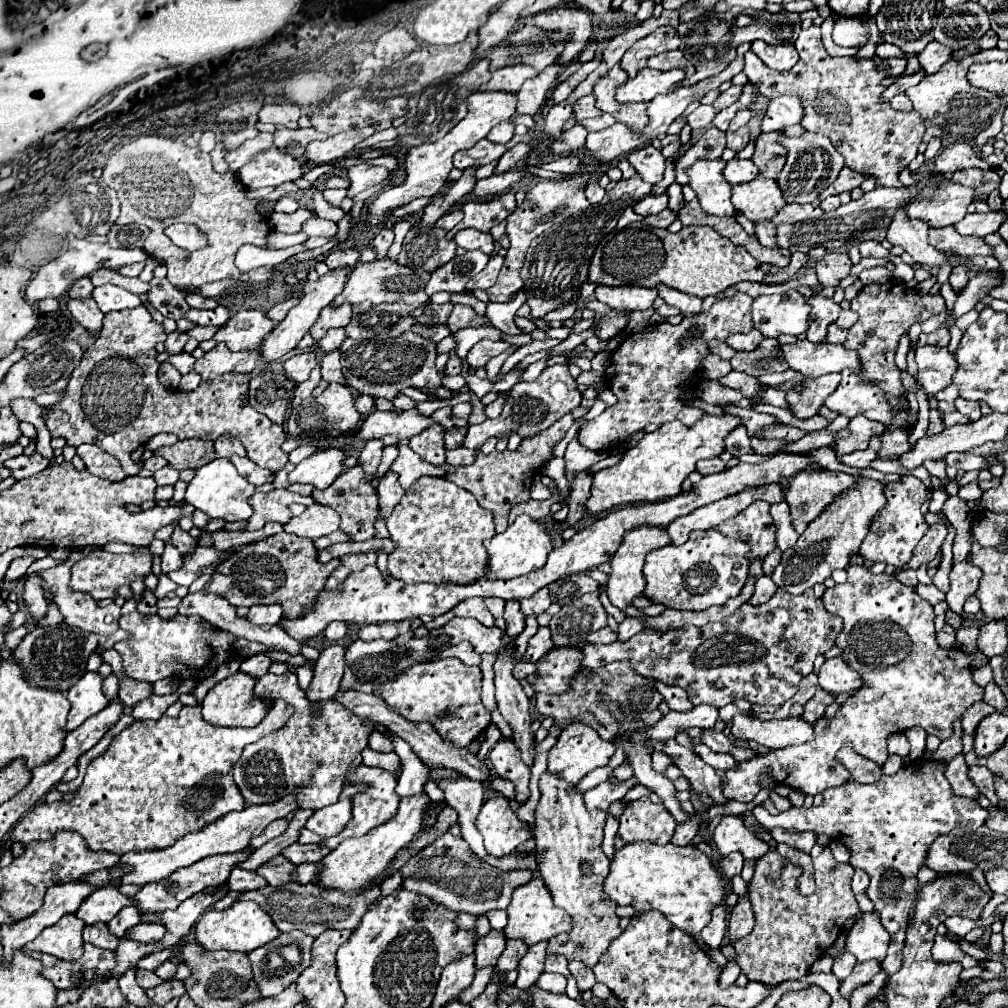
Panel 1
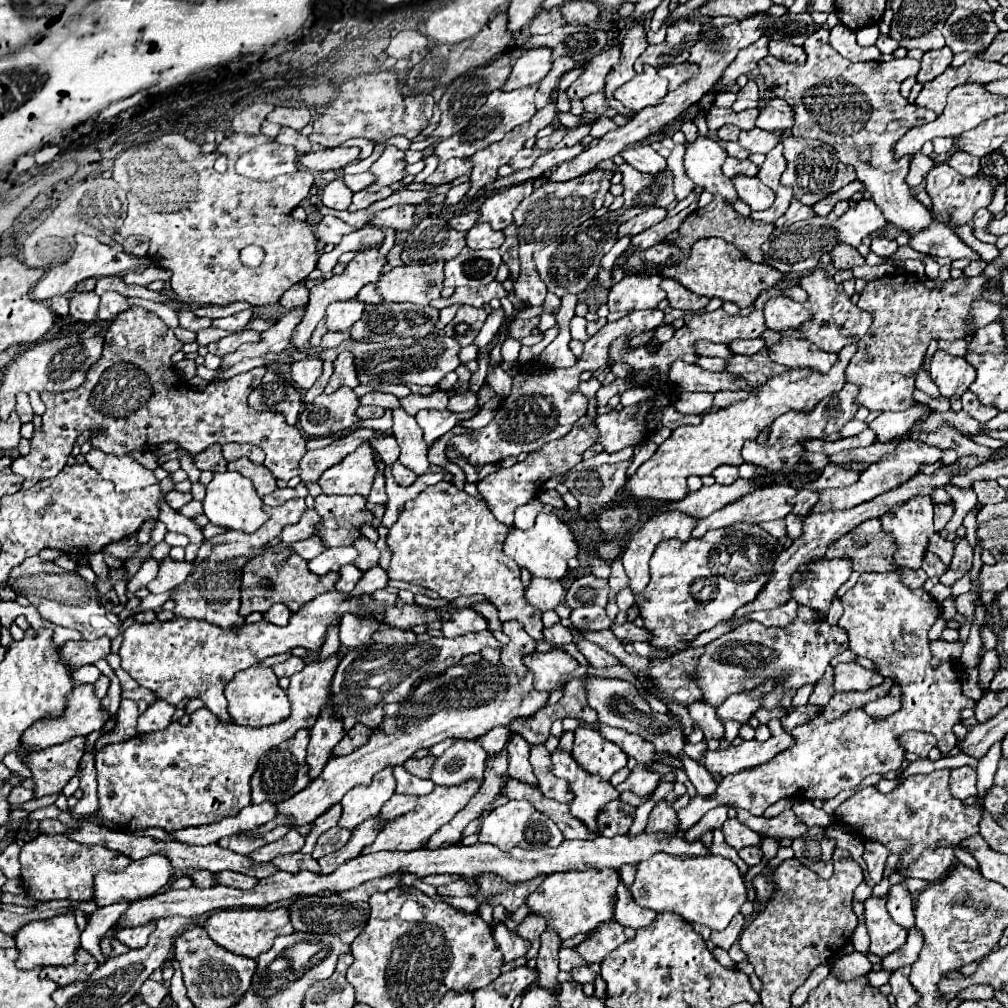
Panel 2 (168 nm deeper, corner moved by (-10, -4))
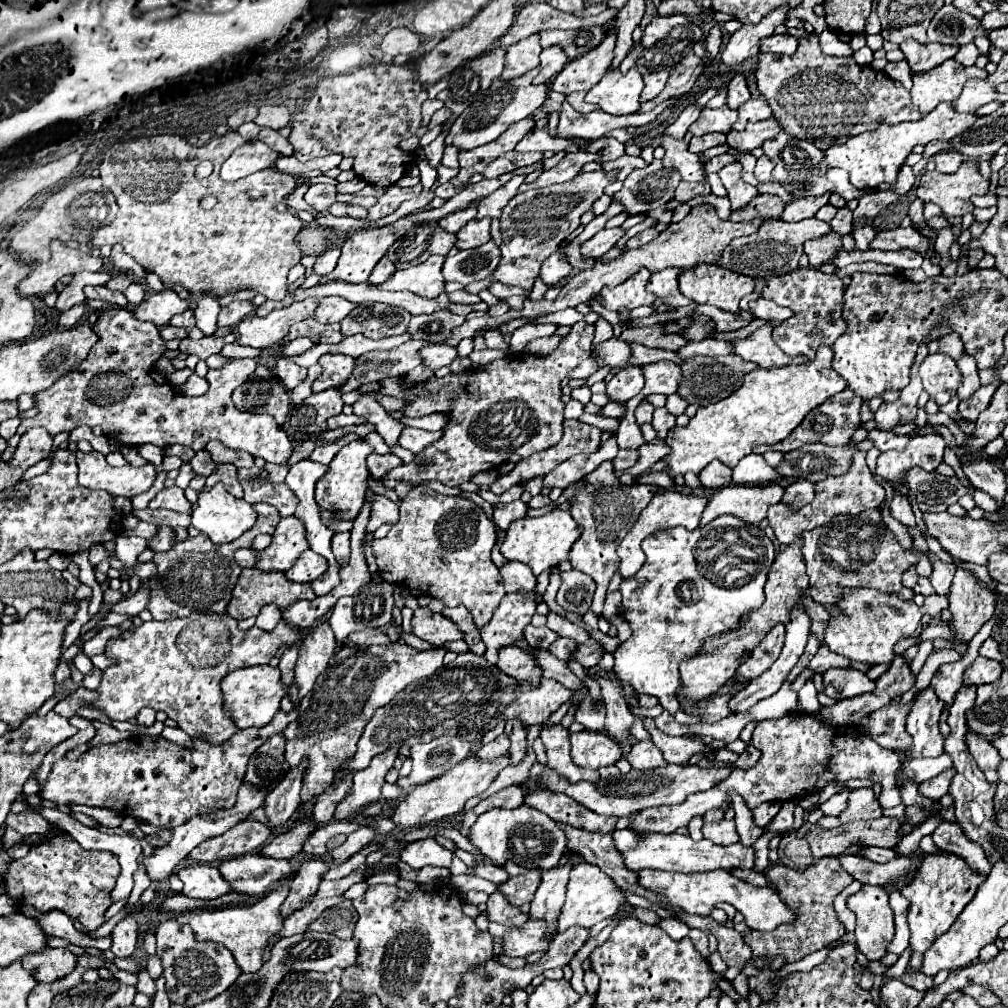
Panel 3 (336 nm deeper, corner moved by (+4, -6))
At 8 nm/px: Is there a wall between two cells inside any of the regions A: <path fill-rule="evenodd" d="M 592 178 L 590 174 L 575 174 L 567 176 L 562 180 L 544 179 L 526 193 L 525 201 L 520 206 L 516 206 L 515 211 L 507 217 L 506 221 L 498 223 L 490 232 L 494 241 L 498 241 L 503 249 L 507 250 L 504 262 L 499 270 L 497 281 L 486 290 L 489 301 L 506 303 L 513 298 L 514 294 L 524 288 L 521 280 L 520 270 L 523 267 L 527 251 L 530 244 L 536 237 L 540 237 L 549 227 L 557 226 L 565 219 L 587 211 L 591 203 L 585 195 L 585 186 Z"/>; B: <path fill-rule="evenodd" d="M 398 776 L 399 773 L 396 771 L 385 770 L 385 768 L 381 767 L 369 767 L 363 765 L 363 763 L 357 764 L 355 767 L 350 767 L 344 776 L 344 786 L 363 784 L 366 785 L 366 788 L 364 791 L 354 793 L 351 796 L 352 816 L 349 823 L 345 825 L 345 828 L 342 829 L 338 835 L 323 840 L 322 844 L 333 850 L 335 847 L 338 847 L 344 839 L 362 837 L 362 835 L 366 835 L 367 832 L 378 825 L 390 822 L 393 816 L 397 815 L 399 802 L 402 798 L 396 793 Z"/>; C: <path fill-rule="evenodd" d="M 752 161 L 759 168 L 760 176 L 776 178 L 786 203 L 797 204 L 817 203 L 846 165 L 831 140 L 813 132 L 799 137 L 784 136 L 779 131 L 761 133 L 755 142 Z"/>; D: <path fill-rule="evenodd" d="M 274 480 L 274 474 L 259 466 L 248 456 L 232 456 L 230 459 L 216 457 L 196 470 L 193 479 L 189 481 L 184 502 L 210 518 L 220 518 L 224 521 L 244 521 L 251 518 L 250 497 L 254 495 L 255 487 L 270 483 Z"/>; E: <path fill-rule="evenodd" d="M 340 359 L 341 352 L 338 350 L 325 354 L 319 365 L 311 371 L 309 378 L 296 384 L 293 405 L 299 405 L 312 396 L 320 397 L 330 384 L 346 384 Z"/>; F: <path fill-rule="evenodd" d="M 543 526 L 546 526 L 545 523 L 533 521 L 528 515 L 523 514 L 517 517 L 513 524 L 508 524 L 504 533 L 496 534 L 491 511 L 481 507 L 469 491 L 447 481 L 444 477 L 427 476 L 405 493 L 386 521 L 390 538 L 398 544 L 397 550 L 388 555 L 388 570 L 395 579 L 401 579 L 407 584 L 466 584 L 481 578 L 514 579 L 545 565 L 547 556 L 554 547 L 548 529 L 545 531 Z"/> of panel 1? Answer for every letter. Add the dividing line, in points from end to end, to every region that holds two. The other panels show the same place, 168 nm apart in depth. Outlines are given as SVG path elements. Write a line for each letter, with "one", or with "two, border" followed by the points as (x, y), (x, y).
A: two, border (506, 221), (505, 233), (509, 240), (508, 248)
B: one
C: two, border (784, 136), (780, 141), (786, 150), (786, 159), (776, 178)
D: two, border (230, 459), (234, 468), (255, 486)
E: two, border (319, 365), (320, 378), (311, 392), (312, 395)
F: two, border (496, 534), (483, 542), (487, 555), (482, 574), (483, 577)

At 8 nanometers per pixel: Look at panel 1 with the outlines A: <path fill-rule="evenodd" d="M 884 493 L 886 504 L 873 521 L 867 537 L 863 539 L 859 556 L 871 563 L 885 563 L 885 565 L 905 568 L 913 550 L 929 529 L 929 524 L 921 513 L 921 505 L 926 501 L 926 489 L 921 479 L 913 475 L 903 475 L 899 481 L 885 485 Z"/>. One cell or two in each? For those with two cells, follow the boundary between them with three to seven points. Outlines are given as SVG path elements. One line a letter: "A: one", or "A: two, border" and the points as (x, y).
A: one

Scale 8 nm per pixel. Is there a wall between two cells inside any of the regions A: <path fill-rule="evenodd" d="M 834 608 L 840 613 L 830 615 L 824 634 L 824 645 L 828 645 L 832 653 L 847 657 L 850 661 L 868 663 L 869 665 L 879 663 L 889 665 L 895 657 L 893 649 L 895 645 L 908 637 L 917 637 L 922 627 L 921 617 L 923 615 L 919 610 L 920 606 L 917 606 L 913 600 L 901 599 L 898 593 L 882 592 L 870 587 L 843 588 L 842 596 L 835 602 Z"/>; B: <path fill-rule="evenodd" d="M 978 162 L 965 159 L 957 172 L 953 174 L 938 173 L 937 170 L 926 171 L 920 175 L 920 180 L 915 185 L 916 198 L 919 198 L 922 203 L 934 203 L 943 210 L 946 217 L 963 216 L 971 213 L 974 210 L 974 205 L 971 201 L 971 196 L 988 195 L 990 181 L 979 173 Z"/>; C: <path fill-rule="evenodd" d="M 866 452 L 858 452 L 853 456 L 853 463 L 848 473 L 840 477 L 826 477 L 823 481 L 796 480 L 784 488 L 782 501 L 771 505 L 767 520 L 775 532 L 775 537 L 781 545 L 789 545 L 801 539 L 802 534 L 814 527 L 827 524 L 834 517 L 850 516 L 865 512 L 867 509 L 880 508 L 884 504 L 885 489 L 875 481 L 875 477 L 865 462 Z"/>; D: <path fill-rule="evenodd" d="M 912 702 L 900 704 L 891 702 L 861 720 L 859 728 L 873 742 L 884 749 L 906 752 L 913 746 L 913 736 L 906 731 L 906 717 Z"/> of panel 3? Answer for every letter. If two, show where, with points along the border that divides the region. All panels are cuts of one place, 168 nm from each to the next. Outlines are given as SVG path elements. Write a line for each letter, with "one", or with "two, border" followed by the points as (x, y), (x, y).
A: one
B: one
C: two, border (813, 483), (813, 497), (806, 504), (794, 509), (781, 502)
D: one

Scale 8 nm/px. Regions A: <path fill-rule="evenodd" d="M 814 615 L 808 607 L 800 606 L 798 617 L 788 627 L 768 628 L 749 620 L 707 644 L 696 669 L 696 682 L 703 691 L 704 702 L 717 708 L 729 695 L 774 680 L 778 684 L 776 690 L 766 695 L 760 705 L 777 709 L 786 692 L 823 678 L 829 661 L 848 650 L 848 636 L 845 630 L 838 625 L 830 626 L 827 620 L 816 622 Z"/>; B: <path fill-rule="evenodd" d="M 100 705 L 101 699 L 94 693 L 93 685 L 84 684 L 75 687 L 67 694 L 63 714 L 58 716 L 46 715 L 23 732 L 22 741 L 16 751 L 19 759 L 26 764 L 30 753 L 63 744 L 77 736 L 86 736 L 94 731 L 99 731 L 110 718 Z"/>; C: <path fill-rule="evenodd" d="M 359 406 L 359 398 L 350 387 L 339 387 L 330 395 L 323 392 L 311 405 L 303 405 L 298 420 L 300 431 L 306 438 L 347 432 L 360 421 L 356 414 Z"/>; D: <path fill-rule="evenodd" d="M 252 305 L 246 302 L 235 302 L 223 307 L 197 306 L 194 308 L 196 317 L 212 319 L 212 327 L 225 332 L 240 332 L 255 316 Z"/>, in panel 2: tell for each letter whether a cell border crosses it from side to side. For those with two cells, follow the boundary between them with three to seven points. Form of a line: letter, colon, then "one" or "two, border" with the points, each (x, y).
A: one
B: one
C: one
D: two, border (251, 309), (247, 308), (212, 320)

